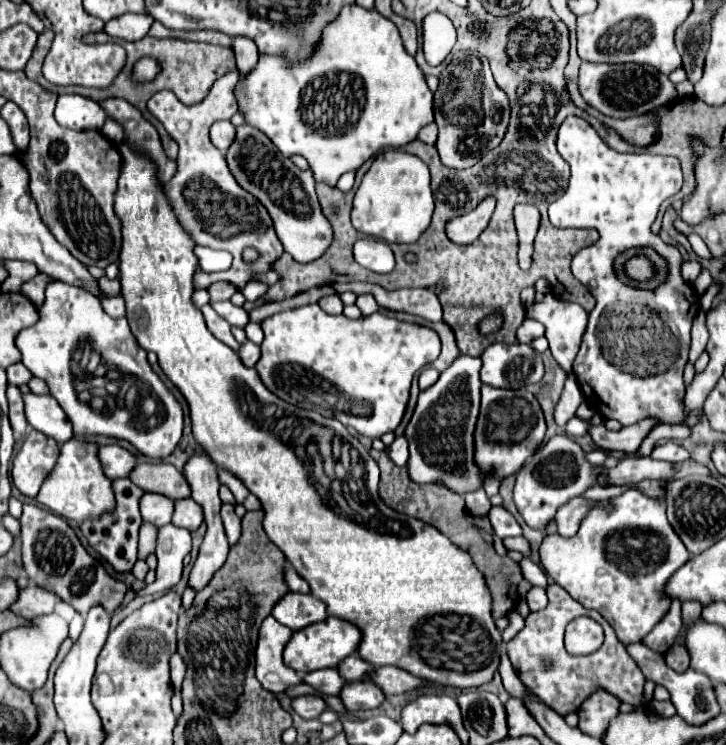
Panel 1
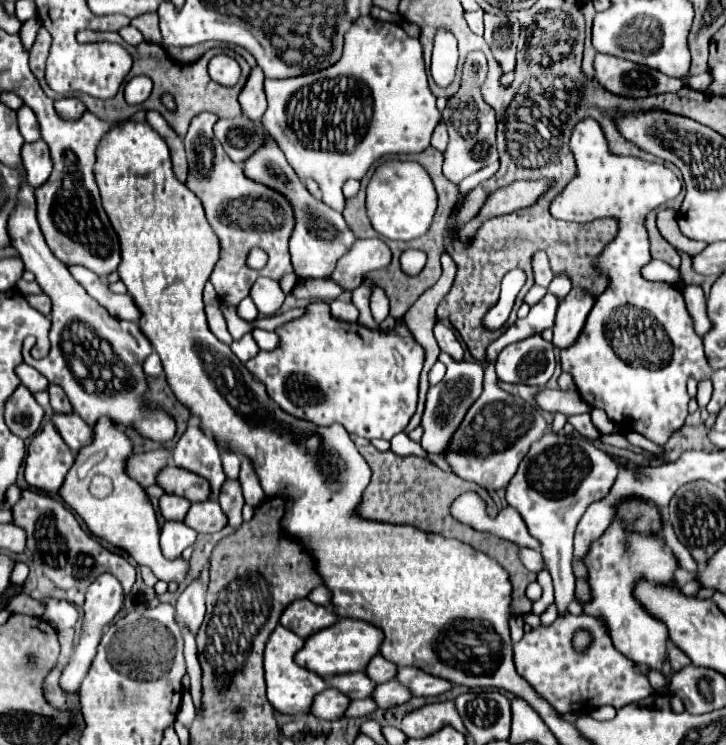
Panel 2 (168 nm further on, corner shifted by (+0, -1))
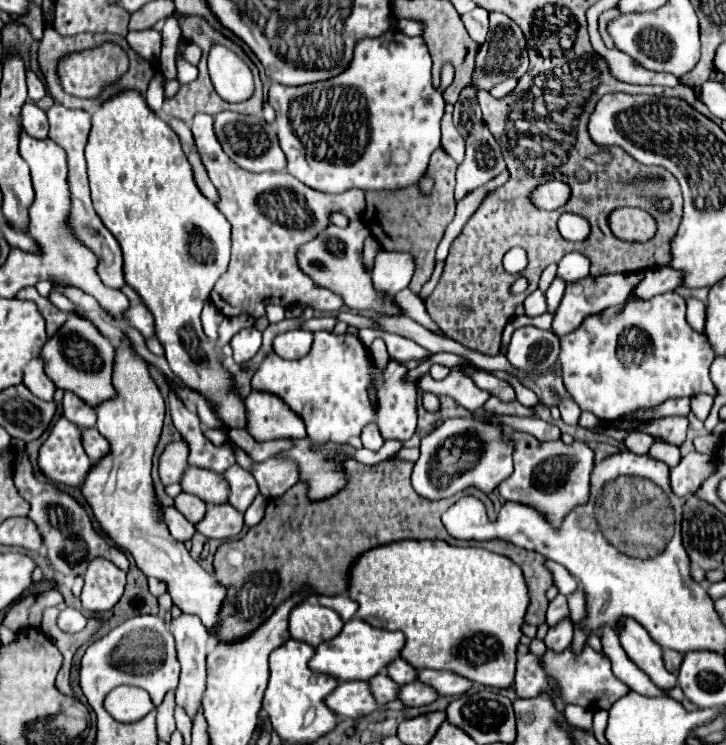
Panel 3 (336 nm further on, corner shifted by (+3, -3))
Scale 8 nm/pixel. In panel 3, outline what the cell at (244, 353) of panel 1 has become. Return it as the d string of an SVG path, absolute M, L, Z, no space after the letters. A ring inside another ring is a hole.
M247 328L241 330L231 338L231 348L233 348L233 358L237 364L243 364L251 360L261 346L261 332L257 328Z

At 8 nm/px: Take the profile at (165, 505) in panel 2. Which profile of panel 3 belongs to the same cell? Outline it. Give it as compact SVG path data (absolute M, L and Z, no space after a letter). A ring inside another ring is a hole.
M185 492L179 494L179 496L175 498L175 506L177 506L177 510L181 510L183 516L185 516L189 522L193 522L193 524L197 524L197 522L201 522L201 520L205 518L207 504L205 504L201 498L193 496L193 494L185 494Z

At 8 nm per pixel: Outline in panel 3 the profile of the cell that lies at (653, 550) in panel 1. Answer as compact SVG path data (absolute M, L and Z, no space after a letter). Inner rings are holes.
M623 618L623 628L619 634L621 646L627 656L651 678L651 682L663 690L671 690L677 686L677 676L667 672L661 658L661 648L657 642L645 632L641 624L631 618Z

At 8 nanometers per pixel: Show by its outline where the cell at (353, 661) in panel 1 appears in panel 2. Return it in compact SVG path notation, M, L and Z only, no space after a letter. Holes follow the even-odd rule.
M376 654L370 662L368 662L368 666L366 666L366 676L368 678L372 678L376 684L380 684L380 682L388 682L388 680L394 680L396 678L396 666L392 664L392 662L388 662L388 660L384 660L380 654Z

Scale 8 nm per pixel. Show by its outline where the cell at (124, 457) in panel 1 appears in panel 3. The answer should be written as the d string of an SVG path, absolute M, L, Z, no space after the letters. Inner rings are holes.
M185 440L167 444L159 460L159 476L165 486L181 480L181 476L187 470L187 456L189 456L189 444Z

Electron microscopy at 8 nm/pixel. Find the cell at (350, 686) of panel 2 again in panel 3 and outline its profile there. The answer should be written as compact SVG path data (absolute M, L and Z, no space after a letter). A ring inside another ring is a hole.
M377 674L373 676L373 680L369 680L369 684L373 684L373 696L377 698L379 706L385 706L393 700L399 698L399 690L401 690L401 684L397 684L395 680L391 680L387 674Z

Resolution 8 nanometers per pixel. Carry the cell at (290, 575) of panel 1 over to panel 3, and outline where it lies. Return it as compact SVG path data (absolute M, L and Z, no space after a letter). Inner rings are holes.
M341 594L341 596L319 596L319 604L327 606L327 608L331 608L335 612L339 612L341 618L343 618L343 622L351 620L355 616L357 608L359 608L357 602L351 600L347 594Z

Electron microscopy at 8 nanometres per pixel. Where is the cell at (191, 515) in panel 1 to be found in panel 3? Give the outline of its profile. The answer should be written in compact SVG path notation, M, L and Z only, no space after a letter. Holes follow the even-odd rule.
M209 504L205 520L195 524L195 528L207 538L229 540L243 530L243 512L235 510L231 504Z

